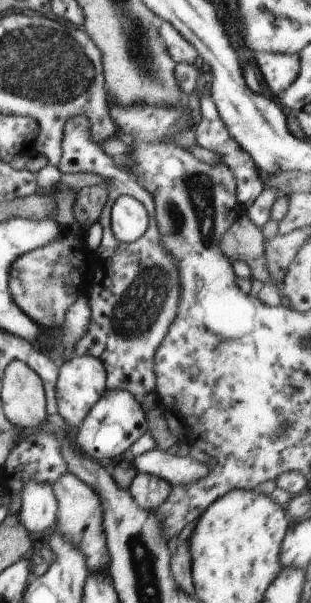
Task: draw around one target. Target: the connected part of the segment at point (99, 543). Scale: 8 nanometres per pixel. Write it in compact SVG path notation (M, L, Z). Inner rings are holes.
M67 471L59 477L52 485L59 503L57 522L53 530L59 530L64 536L79 546L84 555L88 557L88 571L98 572L107 570L109 567L109 555L106 545L106 536L102 525L103 509L99 497L83 481Z

